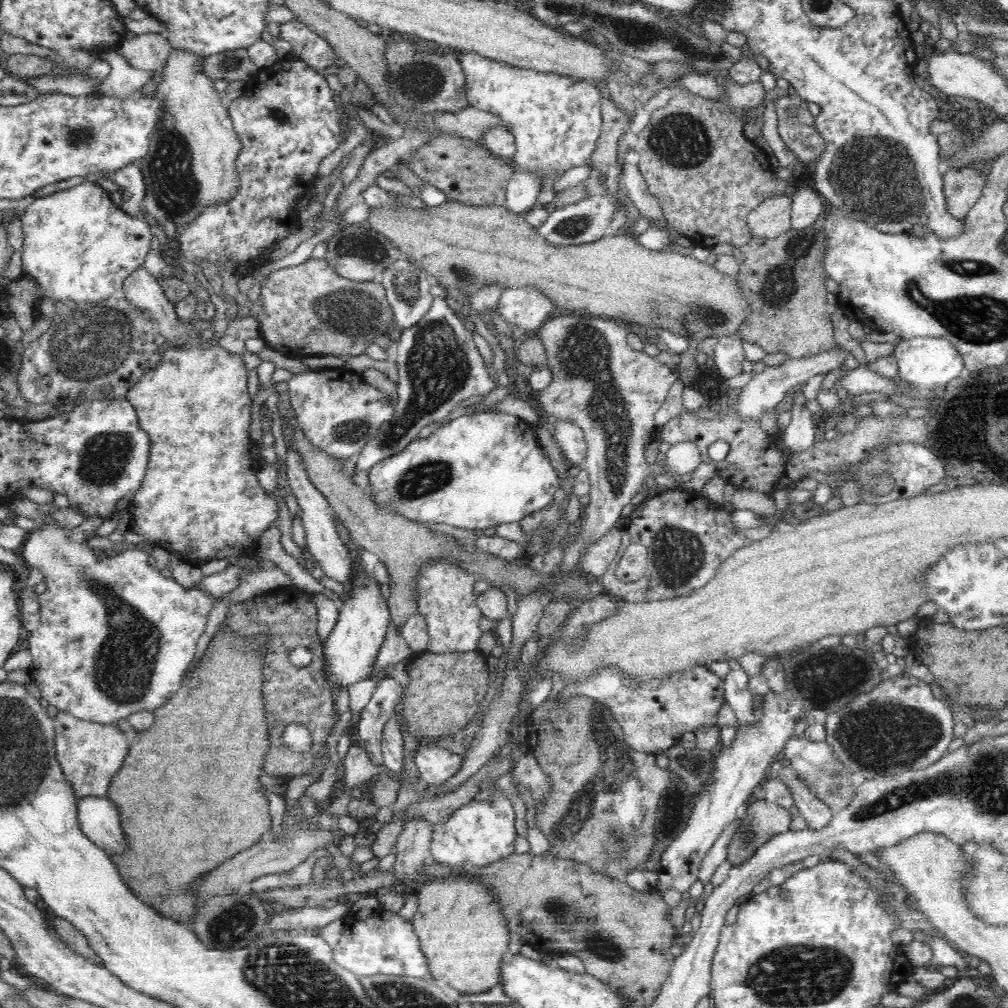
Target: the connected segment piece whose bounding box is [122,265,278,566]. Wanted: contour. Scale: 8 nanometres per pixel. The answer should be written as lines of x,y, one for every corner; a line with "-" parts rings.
144,265
124,281
122,294
135,306
147,310
160,327
162,336
170,345
174,343
171,351
164,354
160,366
146,373
128,392
127,400
136,409
138,424
150,439
148,467
140,480
140,488
130,501
130,530
144,534
152,544
193,565
200,566
230,554
245,553
246,559
253,559
250,552
260,535
278,518
278,503
256,479
258,461
247,456
252,443
248,431
252,398
248,394
248,371
242,358
229,354
219,344
205,348
192,324
178,320
175,305
168,301
161,283

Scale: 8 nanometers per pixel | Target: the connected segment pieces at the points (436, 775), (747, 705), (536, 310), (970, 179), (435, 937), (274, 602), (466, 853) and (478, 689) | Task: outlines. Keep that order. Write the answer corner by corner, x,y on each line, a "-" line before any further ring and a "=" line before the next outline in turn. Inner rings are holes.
434,744
416,746
413,761
420,773
420,780
427,784
442,784
458,770
462,757
=
740,660
729,662
731,672
724,679
725,702
730,705
741,726
757,723
758,697
749,690
749,678
740,666
=
516,287
504,289
493,310
514,327
525,331
524,335
533,335
550,319
552,301
534,287
=
975,163
950,166
943,174
943,187
948,212
957,219
965,219
987,187
989,174
984,174
=
473,872
432,877
417,887
418,909
413,917
413,929
437,985
450,985
460,993
476,994
490,990
501,980
511,932
491,889
=
283,587
230,606
226,617
229,628
242,636
261,633
271,636
263,660
263,697
270,739
263,770
291,781
304,770
310,770
316,756
326,752
326,740
332,732
335,718
331,689
324,673
325,654
317,635
317,606
313,594
304,589
-
296,646
307,646
313,654
311,663
305,667
296,667
288,659
288,654
-
292,723
302,724
310,731
313,747
308,752
292,752
286,746
284,729
=
498,795
491,804
484,798
466,804
446,822
434,825
430,860
450,867
481,869
514,853
516,814
512,802
=
428,650
408,658
408,691
403,698
403,716
412,736
451,734
472,722
488,689
489,671
486,657
478,650
434,653

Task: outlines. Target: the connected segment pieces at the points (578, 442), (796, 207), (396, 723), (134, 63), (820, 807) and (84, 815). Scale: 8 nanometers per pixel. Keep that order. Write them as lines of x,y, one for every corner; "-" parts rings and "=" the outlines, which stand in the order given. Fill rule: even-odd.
558,421
554,424
553,440
560,446
564,459
569,466
584,467
588,458
587,442
579,426
568,421
=
798,186
791,197
790,221
794,230
812,227
822,214
822,201
809,186
=
396,713
392,714
384,728
382,728
383,759
390,770
402,774
402,762
404,762
404,740
400,731
401,717
=
148,33
133,40
124,39
115,50
130,66
154,73
165,66
172,43
165,34
=
781,755
775,757
772,764
777,761
782,762
785,766
777,771
776,779
780,779
788,785
796,808
800,811
800,815
808,821
808,829
821,830
827,826
834,816
834,811
810,791
793,767
783,761
=
90,796
78,801
77,818
82,833
113,858
128,854
118,806
108,797

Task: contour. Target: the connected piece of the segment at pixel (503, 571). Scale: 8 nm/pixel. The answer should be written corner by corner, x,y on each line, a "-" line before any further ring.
279,382
278,392
280,392
281,400
278,405
279,413
291,414
294,416
293,424
293,447
304,457
304,465
306,465
307,473
314,483
314,486
326,497
331,506
332,513
336,516
336,520
343,524
348,530
348,534
352,541
363,550
368,550
379,557
388,568
388,572
392,577
390,584
390,597
387,604
391,613
390,627
394,627
396,631
403,627
409,616
417,613
418,595
412,586
416,584
416,576
420,570
420,564
424,564
426,560
434,560
434,558
442,558
447,556
455,562
463,562
465,568
473,572
478,579
484,578
491,582
493,587
499,588
504,584
512,584
518,588
519,593
530,592
540,588
546,582
546,573
536,573
532,569
529,562
526,565
517,566
510,564
510,561
496,559
496,557
486,557
482,551
470,546
458,545
452,541
452,537
443,533
430,531
426,524
411,521
402,515
394,515
378,505
368,493
360,489
354,484
352,477
357,474
356,460
357,456
352,456
350,460
333,460
330,456
326,456
318,448
314,448
312,443
308,443
308,439
304,438
304,433
300,430
294,409
289,398
289,385
287,382

